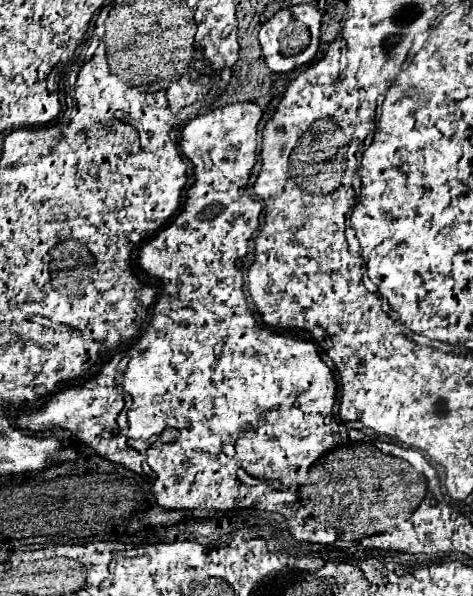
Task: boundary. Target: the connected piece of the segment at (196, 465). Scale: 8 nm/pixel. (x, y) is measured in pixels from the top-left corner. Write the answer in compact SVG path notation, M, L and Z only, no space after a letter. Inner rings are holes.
M235 102L235 104L227 104L223 108L217 108L213 112L201 114L185 126L183 138L181 138L181 148L183 148L183 154L189 156L189 160L195 166L195 184L187 192L187 200L183 204L181 214L163 232L159 232L159 236L154 236L143 243L139 250L139 266L149 276L155 276L161 280L161 292L153 306L153 318L149 322L149 328L145 330L145 334L133 348L129 348L127 352L115 354L93 380L89 380L83 386L65 388L53 400L49 400L45 408L41 408L33 414L19 416L21 428L27 428L27 430L51 430L55 426L67 428L81 442L91 446L95 454L101 454L101 456L109 458L111 462L125 464L129 470L133 470L137 474L149 472L149 476L153 480L151 490L155 494L157 504L163 508L171 508L171 510L173 508L207 508L207 510L261 508L261 510L277 510L289 518L295 514L297 508L303 508L299 490L303 484L309 482L311 468L317 464L319 456L327 454L327 452L323 452L323 422L331 422L331 410L323 408L317 412L315 406L331 406L335 402L335 382L333 382L331 370L323 364L323 360L319 358L317 352L313 356L309 356L309 362L303 362L303 358L307 358L307 356L303 356L303 348L305 348L303 344L309 340L297 340L295 336L275 334L275 332L263 328L261 324L257 324L257 320L253 318L253 314L245 302L245 294L243 294L243 258L247 256L249 238L257 230L259 214L261 214L261 202L253 200L245 190L247 182L249 182L249 174L257 162L257 128L259 128L261 120L263 120L263 110L255 102ZM165 428L179 430L179 440L175 440L171 444L163 442L161 432ZM241 468L247 470L247 474L257 476L257 478L267 476L267 480L255 480L255 484L243 484L237 476ZM247 486L251 488L251 492L247 492L247 500L241 500L243 488L247 488Z

